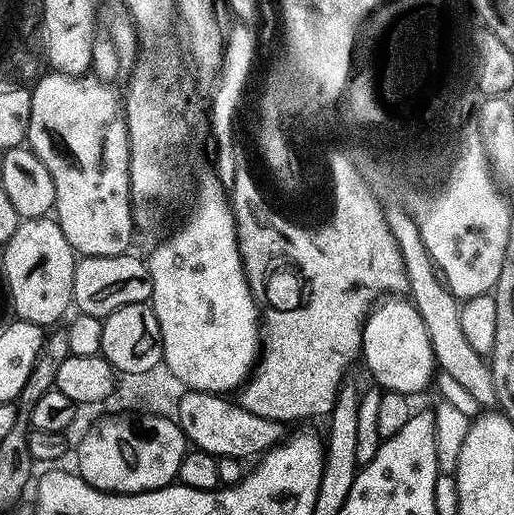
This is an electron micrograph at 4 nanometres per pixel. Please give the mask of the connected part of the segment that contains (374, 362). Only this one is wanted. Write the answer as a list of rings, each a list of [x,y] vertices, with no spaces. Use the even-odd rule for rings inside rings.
[[[391,296],[380,301],[368,314],[363,324],[361,358],[367,361],[372,376],[380,382],[378,385],[384,391],[406,396],[414,396],[427,385],[431,386],[437,374],[434,349],[425,321],[418,314],[414,302],[403,296]]]

